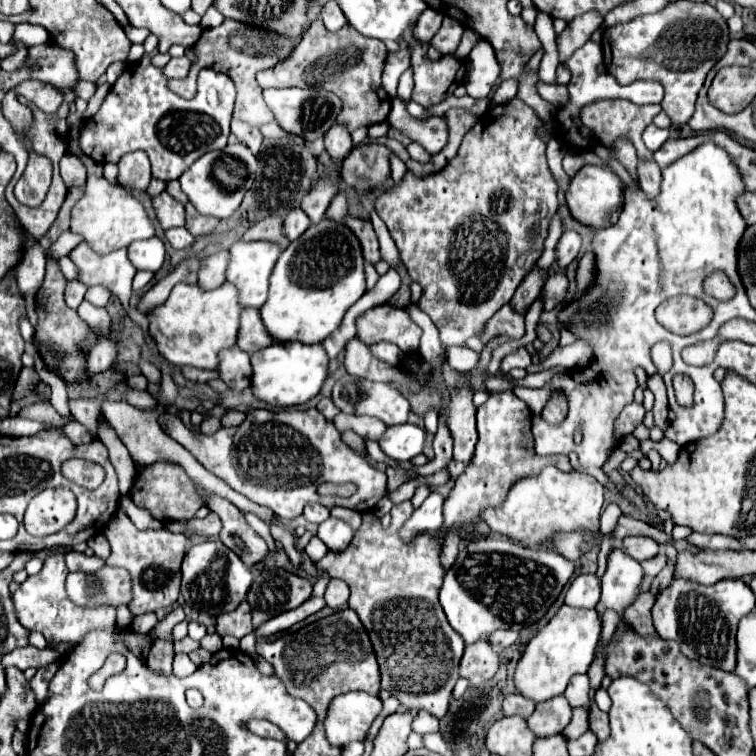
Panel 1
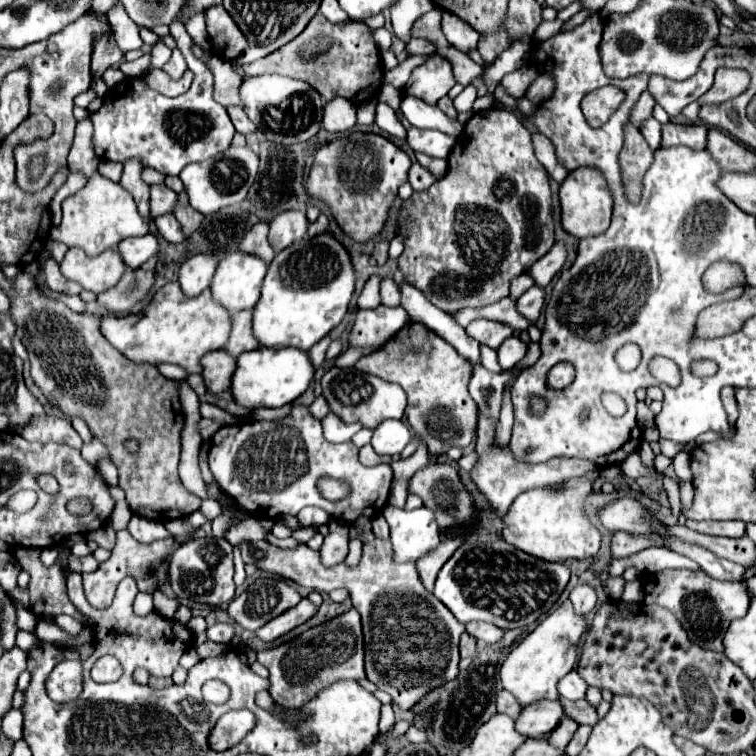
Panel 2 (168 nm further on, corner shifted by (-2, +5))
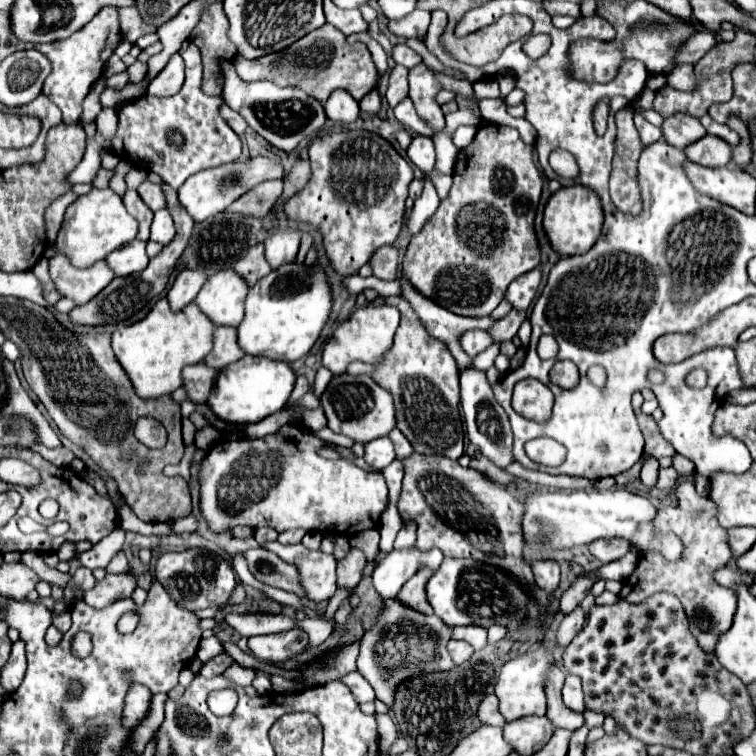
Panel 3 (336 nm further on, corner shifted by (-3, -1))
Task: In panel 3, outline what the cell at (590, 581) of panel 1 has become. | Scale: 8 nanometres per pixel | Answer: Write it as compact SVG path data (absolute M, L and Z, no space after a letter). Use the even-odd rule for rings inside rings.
M576 606L568 616L564 616L560 630L558 630L558 644L568 646L572 638L582 630L584 620L586 620L586 612L582 610L582 606Z

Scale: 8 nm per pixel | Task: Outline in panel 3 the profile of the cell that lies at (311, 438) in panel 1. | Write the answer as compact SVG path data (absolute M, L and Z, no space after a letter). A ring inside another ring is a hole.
M282 426L278 432L264 438L240 438L240 440L220 440L202 460L200 470L200 510L208 526L216 532L234 526L270 526L278 532L290 528L306 528L312 532L334 532L334 534L356 534L364 528L376 528L380 514L388 504L388 486L380 472L366 472L354 464L354 452L350 448L334 446L340 458L328 460L318 454L320 448L328 448L324 440L314 436L306 428Z

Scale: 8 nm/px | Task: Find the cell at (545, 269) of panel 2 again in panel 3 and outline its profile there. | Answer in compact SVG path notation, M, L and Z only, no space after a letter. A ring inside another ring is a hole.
M534 268L530 270L530 274L522 274L522 278L516 278L506 292L506 300L514 306L514 308L522 308L526 310L532 300L536 298L536 292L542 284L542 268Z

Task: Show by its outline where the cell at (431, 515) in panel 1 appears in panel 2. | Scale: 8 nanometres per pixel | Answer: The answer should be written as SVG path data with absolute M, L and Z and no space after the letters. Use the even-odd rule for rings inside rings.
M389 504L383 516L391 526L393 560L399 564L425 556L441 542L435 516L425 506L407 512Z

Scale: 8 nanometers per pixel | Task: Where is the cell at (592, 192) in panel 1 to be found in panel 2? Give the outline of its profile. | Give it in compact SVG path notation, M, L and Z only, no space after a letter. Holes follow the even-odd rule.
M579 168L579 170L569 172L569 176L561 184L559 200L561 200L561 226L567 234L581 240L581 238L597 236L609 228L609 220L613 212L613 198L599 170Z

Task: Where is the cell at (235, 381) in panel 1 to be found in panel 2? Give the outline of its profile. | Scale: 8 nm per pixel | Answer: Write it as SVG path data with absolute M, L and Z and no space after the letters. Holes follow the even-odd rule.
M215 350L215 352L207 352L201 358L201 366L203 366L203 380L209 392L217 394L217 392L225 392L229 390L231 384L231 376L235 370L237 360L233 356L229 356L225 350Z

